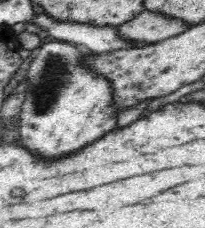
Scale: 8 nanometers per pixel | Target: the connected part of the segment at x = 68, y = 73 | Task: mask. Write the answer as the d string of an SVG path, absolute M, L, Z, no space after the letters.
M47 40L38 47L39 52L23 76L25 90L19 134L25 146L41 154L65 154L115 128L119 108L115 104L113 83L83 63L95 54L65 41Z

